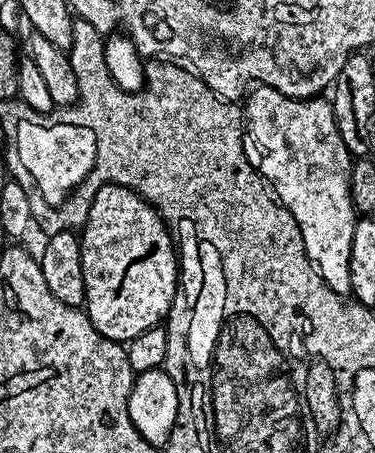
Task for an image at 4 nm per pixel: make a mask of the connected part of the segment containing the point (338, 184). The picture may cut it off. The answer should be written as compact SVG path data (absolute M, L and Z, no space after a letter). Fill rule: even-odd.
M256 85L243 102L244 147L248 162L260 173L270 186L277 201L287 213L294 215L302 231L308 258L330 288L341 295L351 294L350 242L354 240L354 227L358 214L352 202L350 179L354 158L348 153L335 123L331 104L324 99L301 99L287 97L269 85Z

